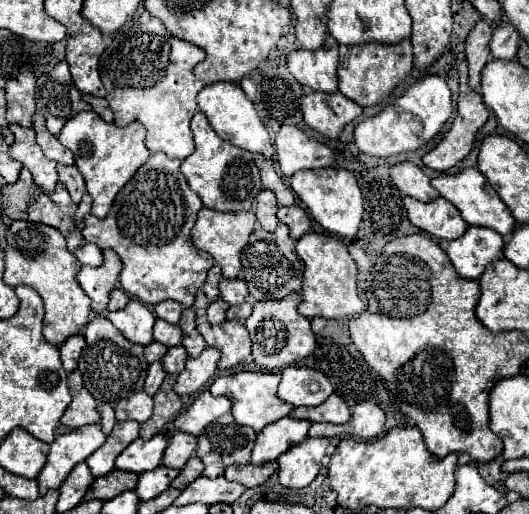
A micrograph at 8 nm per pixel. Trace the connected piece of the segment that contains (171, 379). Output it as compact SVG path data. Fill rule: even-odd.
M167 376L159 388L159 392L153 396L155 400L155 408L153 408L153 416L141 424L141 438L143 440L151 440L155 434L161 432L161 428L167 424L167 420L171 420L173 416L177 416L183 408L181 398L173 392L173 384L175 384L175 376Z

